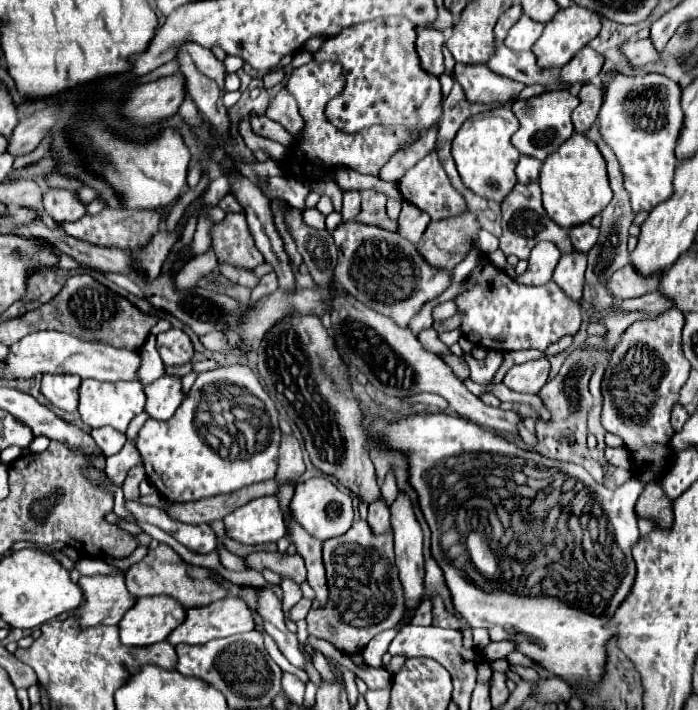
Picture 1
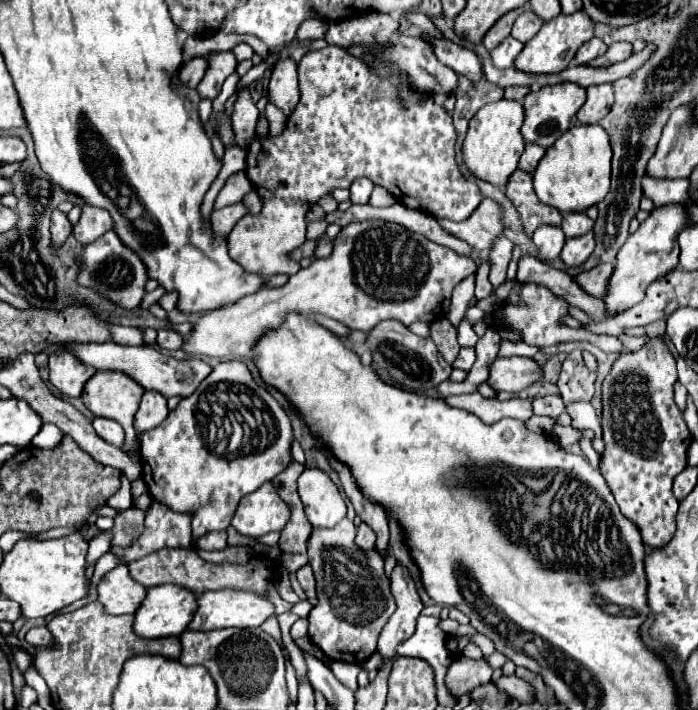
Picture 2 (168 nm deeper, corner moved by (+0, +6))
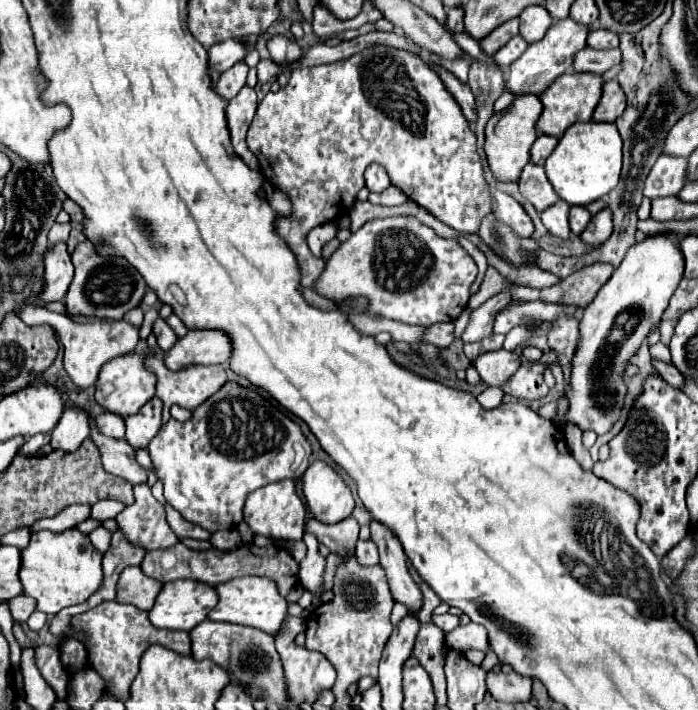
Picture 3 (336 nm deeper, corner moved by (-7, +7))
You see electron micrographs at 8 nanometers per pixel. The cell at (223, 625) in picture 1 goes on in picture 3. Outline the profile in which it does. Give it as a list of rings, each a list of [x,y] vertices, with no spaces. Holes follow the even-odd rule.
[[[259,576],[233,578],[229,582],[215,586],[215,592],[219,596],[219,602],[209,612],[209,618],[215,622],[231,622],[231,624],[235,622],[235,624],[259,628],[267,634],[275,634],[287,614],[287,602],[283,596],[279,596],[275,582],[269,578],[259,578]]]

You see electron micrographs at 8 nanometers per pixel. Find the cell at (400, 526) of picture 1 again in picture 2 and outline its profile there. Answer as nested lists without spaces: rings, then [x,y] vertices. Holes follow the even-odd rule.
[[[394,567],[392,571],[392,595],[396,599],[396,611],[384,625],[380,639],[378,639],[378,655],[382,657],[382,665],[378,671],[384,667],[384,663],[392,661],[396,657],[396,647],[412,637],[416,619],[420,611],[424,609],[420,595],[416,591],[416,585],[410,577],[410,573],[404,567]]]

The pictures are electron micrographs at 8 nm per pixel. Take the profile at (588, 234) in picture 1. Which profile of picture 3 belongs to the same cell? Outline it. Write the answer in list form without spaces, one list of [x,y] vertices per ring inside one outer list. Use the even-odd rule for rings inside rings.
[[[571,206],[571,212],[569,212],[569,224],[571,224],[571,232],[573,234],[581,234],[583,232],[583,228],[587,228],[587,224],[589,224],[589,220],[591,220],[591,214],[589,214],[589,210],[583,206],[583,208],[579,208],[579,206]]]

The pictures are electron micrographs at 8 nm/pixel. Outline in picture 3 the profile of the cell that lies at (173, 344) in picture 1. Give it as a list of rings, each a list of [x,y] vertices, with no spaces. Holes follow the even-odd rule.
[[[157,320],[155,326],[153,326],[153,332],[157,334],[157,344],[163,348],[163,350],[169,350],[179,338],[177,334],[167,326],[165,320]]]

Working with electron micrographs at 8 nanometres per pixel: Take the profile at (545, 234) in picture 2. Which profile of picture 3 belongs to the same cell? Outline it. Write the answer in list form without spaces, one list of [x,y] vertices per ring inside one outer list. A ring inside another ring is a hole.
[[[559,200],[559,204],[553,204],[551,208],[547,208],[543,214],[541,214],[541,220],[545,224],[545,228],[557,236],[557,238],[571,238],[571,230],[569,230],[569,204]]]

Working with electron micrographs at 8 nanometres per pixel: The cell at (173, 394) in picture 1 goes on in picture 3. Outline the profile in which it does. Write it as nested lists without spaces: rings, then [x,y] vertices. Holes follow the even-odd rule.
[[[153,396],[137,414],[125,418],[127,426],[125,440],[133,448],[145,448],[161,428],[161,412],[163,412],[163,402],[157,396]]]

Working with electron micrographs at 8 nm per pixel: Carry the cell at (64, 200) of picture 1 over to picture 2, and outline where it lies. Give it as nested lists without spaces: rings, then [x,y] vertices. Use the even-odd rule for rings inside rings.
[[[60,211],[52,213],[52,227],[50,227],[50,233],[52,233],[52,251],[60,249],[66,241],[66,237],[72,233],[72,225],[68,221],[68,217]]]

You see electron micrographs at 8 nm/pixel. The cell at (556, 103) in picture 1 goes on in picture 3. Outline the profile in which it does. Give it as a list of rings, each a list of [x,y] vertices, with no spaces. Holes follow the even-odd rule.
[[[567,72],[559,76],[539,98],[543,102],[543,112],[537,120],[537,130],[547,136],[561,138],[563,132],[575,124],[575,122],[589,122],[591,114],[601,98],[601,86],[603,78],[597,74],[577,74],[577,72]]]

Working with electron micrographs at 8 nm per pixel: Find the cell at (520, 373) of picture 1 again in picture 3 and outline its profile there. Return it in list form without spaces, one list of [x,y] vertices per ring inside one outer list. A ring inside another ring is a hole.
[[[495,350],[495,352],[485,352],[479,358],[475,358],[471,362],[481,380],[487,386],[497,386],[501,388],[505,382],[509,382],[509,378],[519,370],[521,366],[521,358],[515,352],[507,352],[507,350]]]

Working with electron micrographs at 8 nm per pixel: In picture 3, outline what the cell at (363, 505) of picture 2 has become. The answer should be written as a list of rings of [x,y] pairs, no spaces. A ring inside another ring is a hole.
[[[371,520],[371,538],[375,540],[377,548],[379,548],[379,564],[383,566],[387,580],[389,580],[389,588],[393,594],[393,600],[403,602],[409,610],[419,612],[421,604],[423,604],[423,596],[421,590],[417,588],[417,584],[413,582],[411,574],[407,572],[407,556],[403,552],[403,546],[399,542],[399,538],[381,522]]]

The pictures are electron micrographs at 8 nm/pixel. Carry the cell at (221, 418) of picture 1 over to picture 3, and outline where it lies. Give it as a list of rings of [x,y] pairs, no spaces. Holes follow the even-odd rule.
[[[237,382],[223,384],[215,396],[207,398],[203,404],[199,404],[199,408],[193,410],[191,420],[179,422],[171,418],[167,424],[163,424],[147,450],[151,454],[157,478],[165,486],[167,504],[171,504],[185,520],[209,532],[237,528],[237,524],[243,520],[245,498],[253,490],[271,482],[299,478],[307,468],[312,452],[299,424],[295,424],[275,400],[263,396],[255,388],[243,388]]]

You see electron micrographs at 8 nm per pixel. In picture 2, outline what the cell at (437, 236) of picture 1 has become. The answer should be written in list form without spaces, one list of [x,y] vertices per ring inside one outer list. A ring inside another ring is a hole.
[[[482,199],[478,209],[468,217],[468,221],[438,221],[448,233],[456,235],[458,239],[464,239],[468,245],[472,245],[474,253],[480,253],[484,249],[490,249],[494,239],[502,235],[504,231],[504,209],[500,203],[492,199]]]

